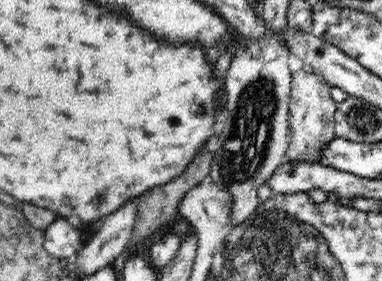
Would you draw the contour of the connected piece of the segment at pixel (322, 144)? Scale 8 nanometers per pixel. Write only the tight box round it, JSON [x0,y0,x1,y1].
[284,68,338,163]

